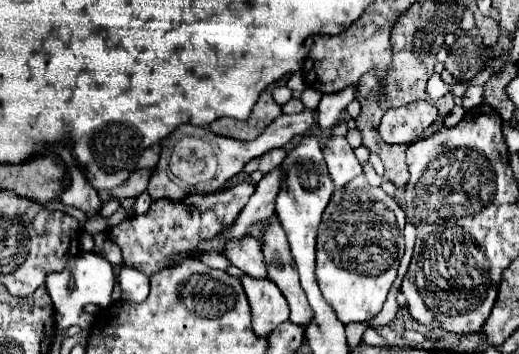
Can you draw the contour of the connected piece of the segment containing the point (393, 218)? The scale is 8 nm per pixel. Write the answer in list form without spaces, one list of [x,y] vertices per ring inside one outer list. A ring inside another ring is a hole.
[[[364,175],[332,195],[318,227],[316,277],[344,325],[364,323],[380,313],[404,255],[404,225],[406,217],[396,199],[380,187],[368,187]]]

